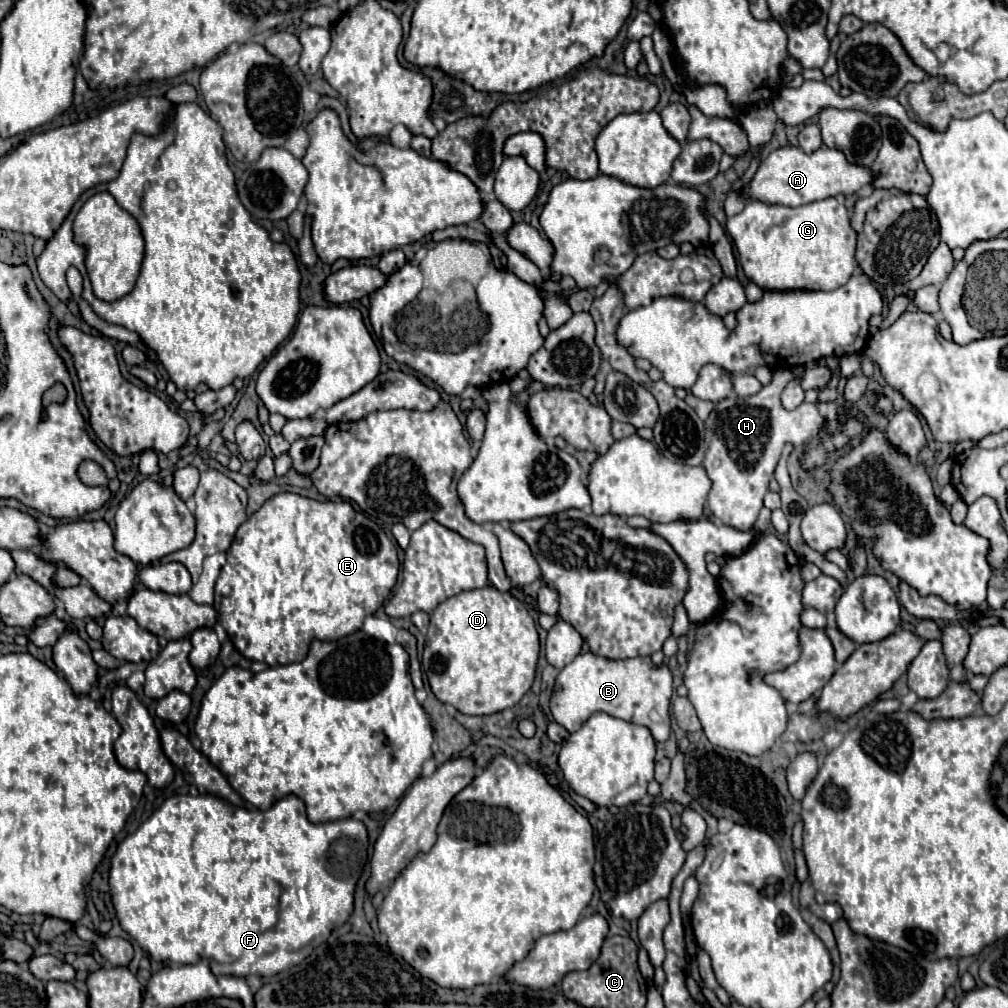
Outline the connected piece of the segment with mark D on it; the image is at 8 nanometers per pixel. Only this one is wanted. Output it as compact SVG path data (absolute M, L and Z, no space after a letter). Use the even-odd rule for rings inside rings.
M480 588L480 590L466 590L452 598L446 598L430 616L424 656L422 656L422 670L426 670L428 682L436 698L444 704L452 704L462 714L484 716L494 714L506 708L516 706L520 698L530 690L534 682L536 662L538 662L540 642L534 618L530 616L524 602L510 594L502 594L496 588Z

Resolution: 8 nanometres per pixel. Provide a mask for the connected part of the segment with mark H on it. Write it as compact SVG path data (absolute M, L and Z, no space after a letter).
M776 370L772 374L772 382L758 394L748 398L728 396L726 400L718 402L708 416L708 450L702 464L712 480L708 508L724 526L752 530L762 508L762 498L768 492L768 482L782 456L784 444L792 442L794 446L800 446L816 438L824 428L824 418L820 416L816 404L804 402L790 412L780 404L780 392L790 382L790 378L790 370Z

